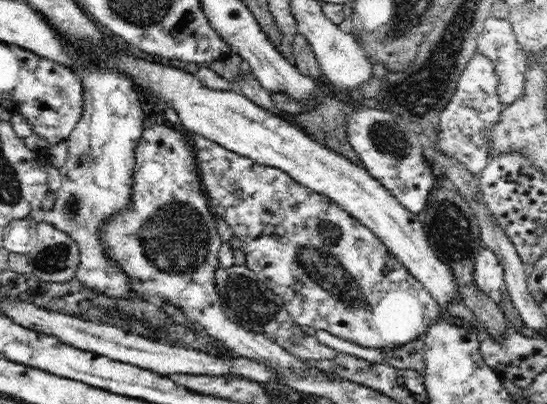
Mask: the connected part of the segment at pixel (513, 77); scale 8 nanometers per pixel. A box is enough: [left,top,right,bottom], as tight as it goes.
[476,16,528,106]

